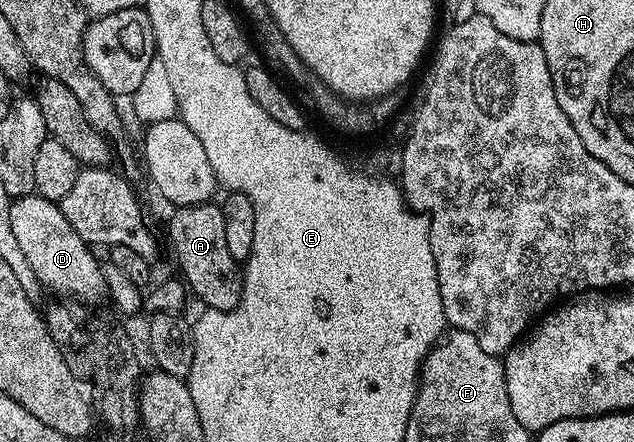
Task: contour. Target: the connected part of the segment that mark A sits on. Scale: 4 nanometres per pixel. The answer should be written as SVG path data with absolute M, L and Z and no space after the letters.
M219 205L181 206L168 218L168 242L176 253L187 289L197 294L210 310L233 310L240 302L244 276L242 266L230 255L226 245L225 221Z

